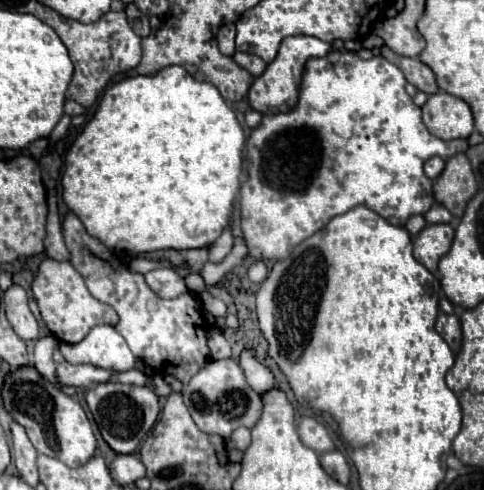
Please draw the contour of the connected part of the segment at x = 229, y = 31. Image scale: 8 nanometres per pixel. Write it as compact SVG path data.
M230 23L230 25L224 25L220 31L218 31L218 47L224 55L232 55L236 51L236 45L234 45L234 37L236 37L236 27Z

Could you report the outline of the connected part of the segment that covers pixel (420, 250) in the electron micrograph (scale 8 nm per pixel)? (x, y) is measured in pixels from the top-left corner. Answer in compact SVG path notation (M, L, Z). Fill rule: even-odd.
M448 223L426 225L414 239L414 257L432 273L438 269L440 257L450 251L454 239L454 229Z

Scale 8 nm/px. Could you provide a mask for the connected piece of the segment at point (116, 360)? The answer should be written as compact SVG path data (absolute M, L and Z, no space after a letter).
M110 325L94 327L88 337L76 345L62 343L60 351L68 363L94 365L102 369L128 371L136 367L136 357L124 337Z

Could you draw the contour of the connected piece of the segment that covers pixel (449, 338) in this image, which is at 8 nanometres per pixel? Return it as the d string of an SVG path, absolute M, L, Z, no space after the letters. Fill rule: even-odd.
M440 313L438 321L436 321L436 331L450 345L450 349L456 349L454 353L460 353L458 349L462 345L462 329L460 329L460 319L456 315Z

